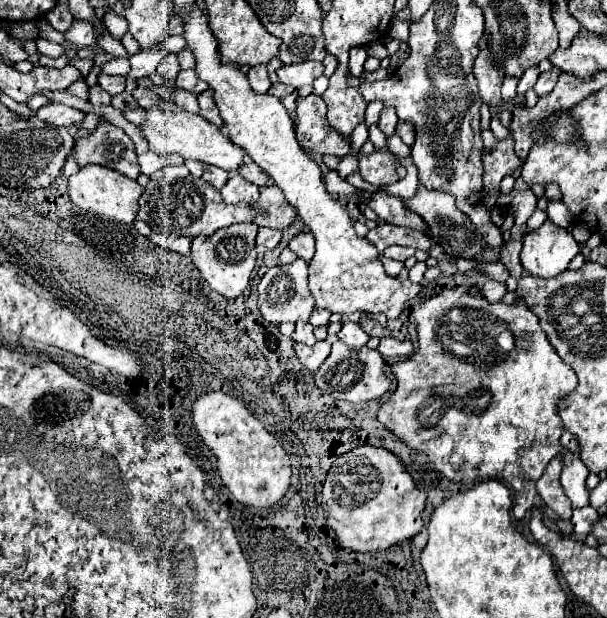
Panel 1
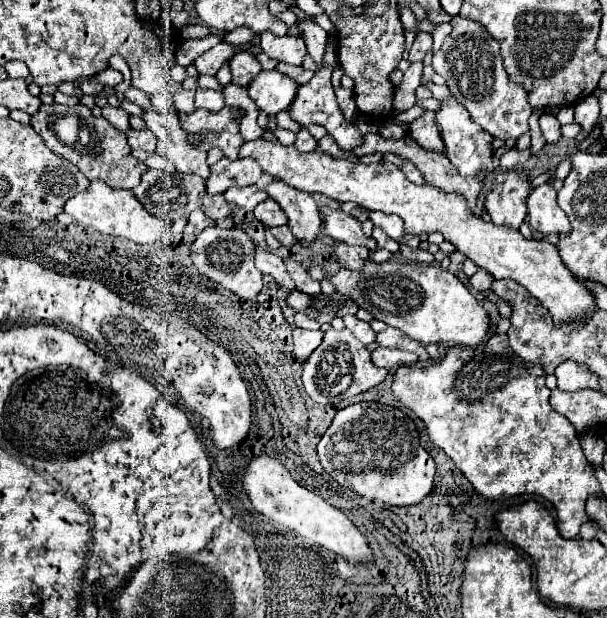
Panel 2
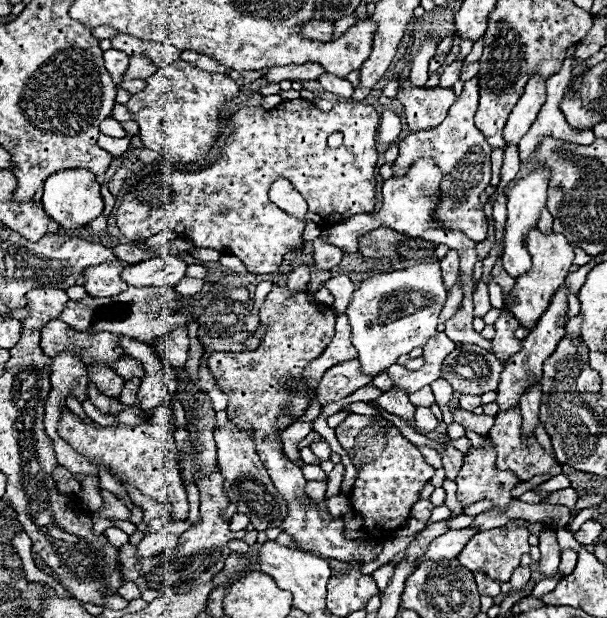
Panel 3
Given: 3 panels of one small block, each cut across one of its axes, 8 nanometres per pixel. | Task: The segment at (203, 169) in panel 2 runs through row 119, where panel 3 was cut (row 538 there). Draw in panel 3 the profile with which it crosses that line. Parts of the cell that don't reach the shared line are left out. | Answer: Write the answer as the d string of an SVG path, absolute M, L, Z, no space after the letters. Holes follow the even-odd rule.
M146 534L140 544L136 546L136 554L138 558L144 558L144 556L156 556L168 548L174 546L174 540L176 536L164 536L164 534Z

